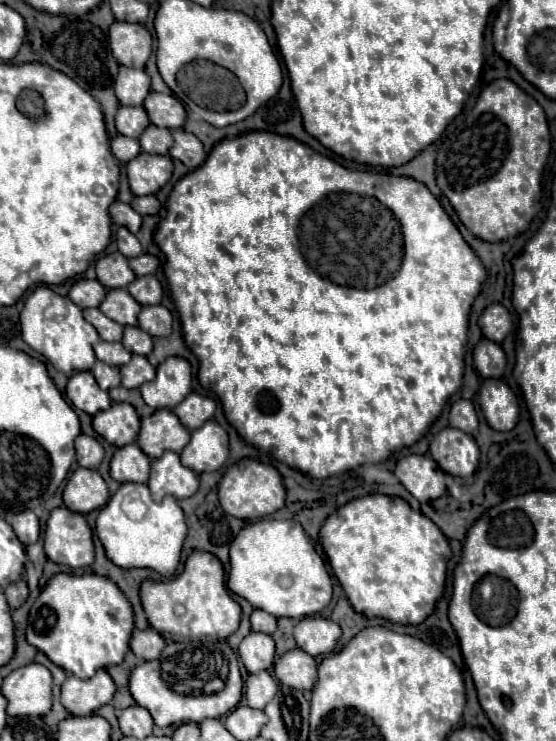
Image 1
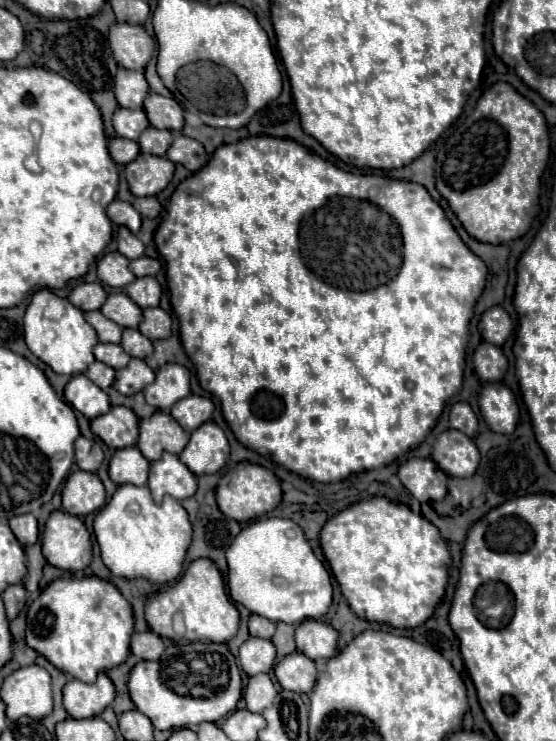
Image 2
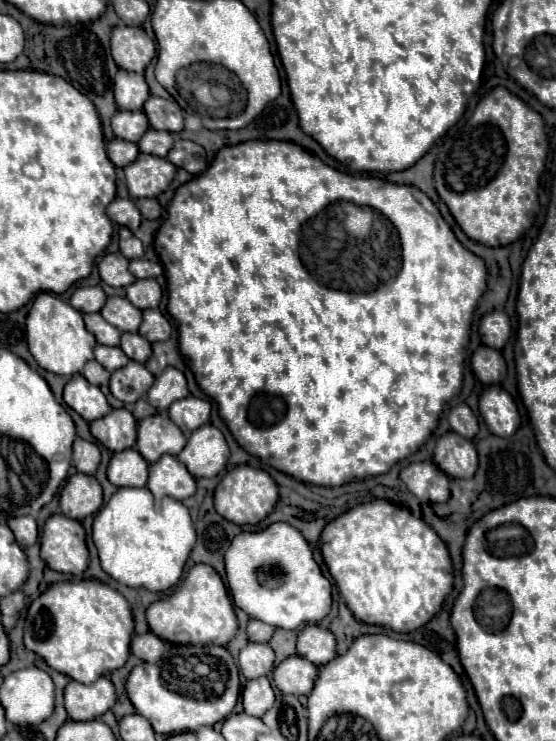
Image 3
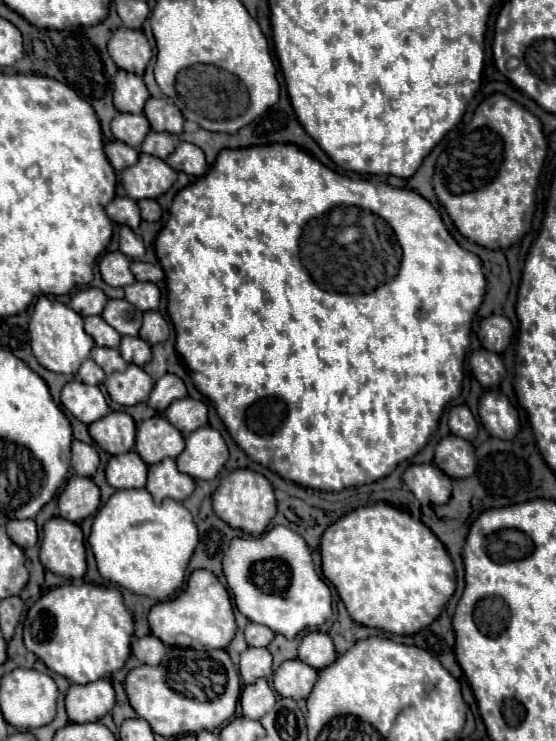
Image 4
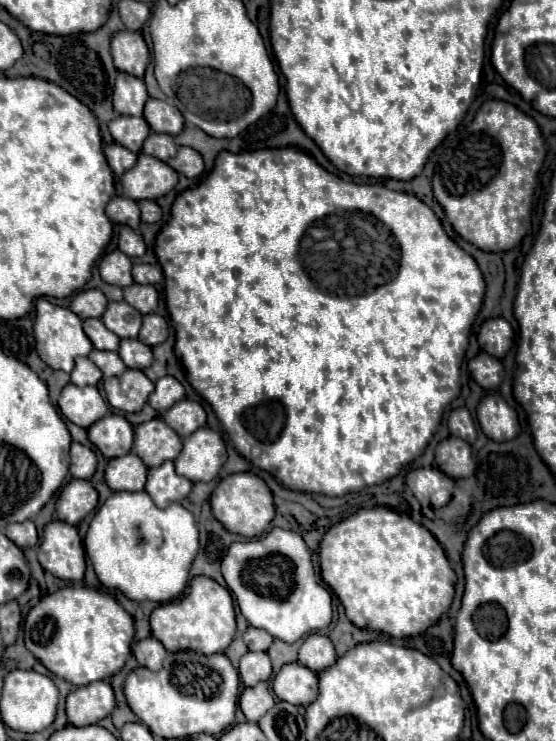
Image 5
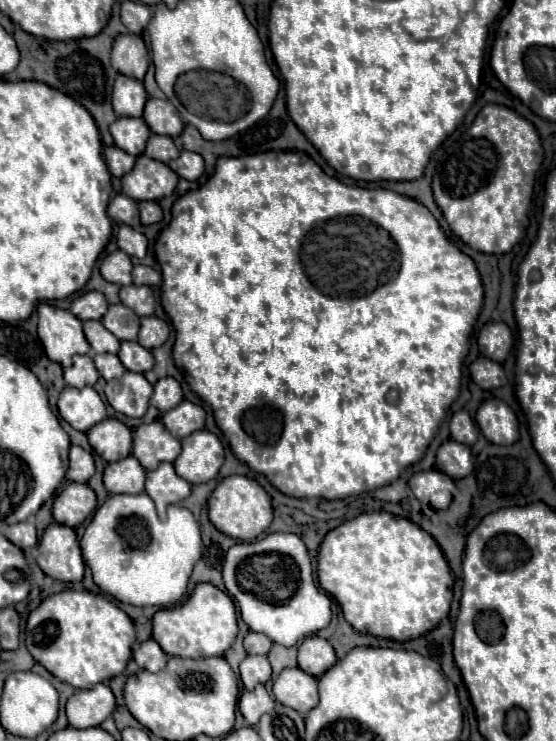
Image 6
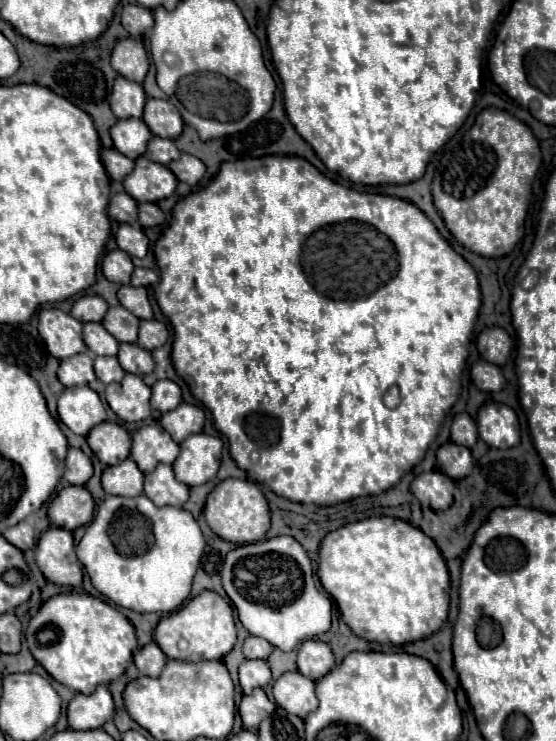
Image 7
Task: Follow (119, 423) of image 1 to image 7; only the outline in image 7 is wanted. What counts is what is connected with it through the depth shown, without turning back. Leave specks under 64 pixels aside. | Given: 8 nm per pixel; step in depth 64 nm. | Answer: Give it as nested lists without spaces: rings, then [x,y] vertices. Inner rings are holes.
[[[102,422],[92,428],[86,440],[96,458],[106,466],[120,464],[130,456],[130,434],[120,424]]]

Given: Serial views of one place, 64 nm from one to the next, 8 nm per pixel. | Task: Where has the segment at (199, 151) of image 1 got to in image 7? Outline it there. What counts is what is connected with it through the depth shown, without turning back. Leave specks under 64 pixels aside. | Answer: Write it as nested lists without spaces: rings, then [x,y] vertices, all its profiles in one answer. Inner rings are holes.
[[[182,154],[180,160],[170,162],[168,168],[174,172],[174,176],[180,182],[186,182],[190,186],[196,186],[206,172],[206,166],[196,156],[188,156],[188,154]]]

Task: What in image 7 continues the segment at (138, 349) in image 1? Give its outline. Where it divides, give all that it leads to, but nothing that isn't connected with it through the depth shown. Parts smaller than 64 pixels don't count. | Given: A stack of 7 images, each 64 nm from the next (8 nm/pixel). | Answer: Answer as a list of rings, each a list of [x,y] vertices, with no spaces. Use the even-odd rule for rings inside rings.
[[[120,344],[118,362],[124,368],[124,372],[136,374],[136,376],[144,376],[154,370],[152,354],[144,348],[140,348],[138,344]]]

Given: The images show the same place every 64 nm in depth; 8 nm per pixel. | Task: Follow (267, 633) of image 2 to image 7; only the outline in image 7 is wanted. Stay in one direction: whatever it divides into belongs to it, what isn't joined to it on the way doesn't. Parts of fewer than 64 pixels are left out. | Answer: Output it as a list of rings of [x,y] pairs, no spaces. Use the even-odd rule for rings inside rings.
[[[248,636],[244,642],[244,656],[246,660],[266,660],[272,652],[272,646],[264,638]]]

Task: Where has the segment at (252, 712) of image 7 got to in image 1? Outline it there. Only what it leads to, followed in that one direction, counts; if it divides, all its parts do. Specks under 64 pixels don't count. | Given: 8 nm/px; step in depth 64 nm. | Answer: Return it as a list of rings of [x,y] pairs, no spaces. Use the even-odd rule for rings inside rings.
[[[266,670],[258,672],[258,674],[250,674],[250,678],[246,680],[248,706],[262,710],[272,700],[276,690],[278,690],[278,684],[274,682],[274,678]]]

